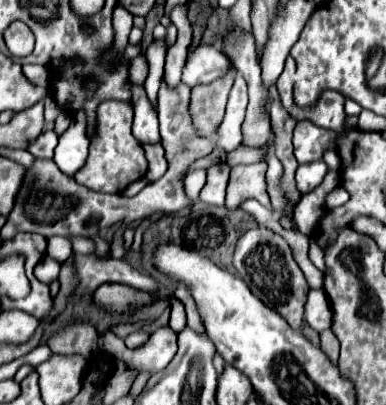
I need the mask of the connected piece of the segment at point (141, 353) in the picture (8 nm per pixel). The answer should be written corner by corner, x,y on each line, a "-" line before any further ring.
159,328
155,330
149,340
137,348
127,348
121,338
117,338
113,332
107,332
99,338
99,344
107,346
107,350
113,356
119,356
119,360
125,360
129,368
139,376
143,372
155,374
159,370
165,370
167,364
177,354
177,334
171,328

